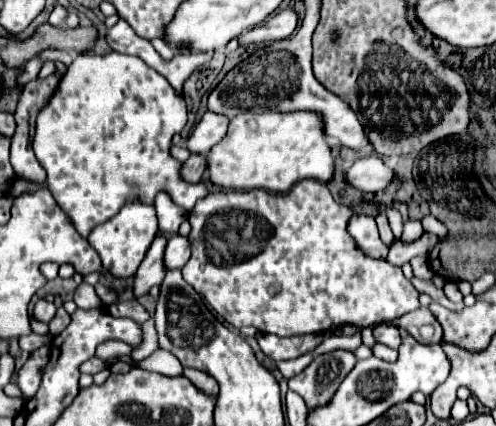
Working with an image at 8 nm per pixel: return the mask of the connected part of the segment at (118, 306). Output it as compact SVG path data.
M124 301L124 303L112 303L106 307L106 311L114 317L126 317L126 319L132 319L136 323L144 323L150 315L146 313L146 309L136 301Z

